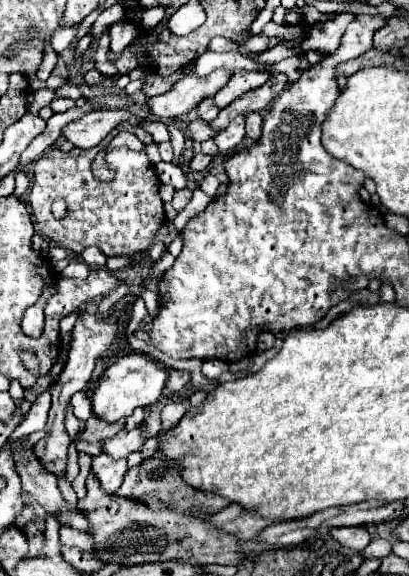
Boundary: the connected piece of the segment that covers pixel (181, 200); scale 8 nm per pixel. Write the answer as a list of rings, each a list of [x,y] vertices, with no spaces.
[[[183,188],[183,190],[177,190],[177,192],[175,192],[175,196],[173,196],[173,200],[171,200],[171,206],[173,206],[177,212],[181,212],[181,210],[187,206],[189,200],[191,200],[191,190],[189,190],[189,188]]]

